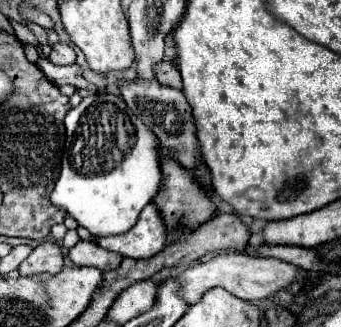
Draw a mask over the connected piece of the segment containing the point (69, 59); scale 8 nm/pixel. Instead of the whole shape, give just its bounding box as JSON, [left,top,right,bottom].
[49,43,75,65]

